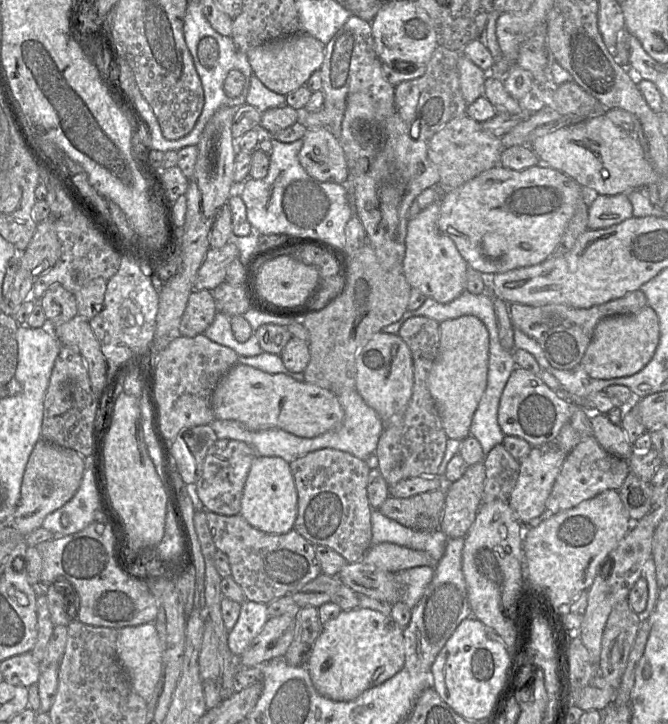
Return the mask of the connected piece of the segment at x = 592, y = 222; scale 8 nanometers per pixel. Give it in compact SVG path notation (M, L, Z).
M626 193L595 195L588 205L588 228L605 229L633 217L633 207Z

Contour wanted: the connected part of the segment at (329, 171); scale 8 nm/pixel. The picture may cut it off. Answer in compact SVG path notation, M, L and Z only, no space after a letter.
M326 128L307 129L298 154L301 166L321 182L345 184L348 168L342 147Z

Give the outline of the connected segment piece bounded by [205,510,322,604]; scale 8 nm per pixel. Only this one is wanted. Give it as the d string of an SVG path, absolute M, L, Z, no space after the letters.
M205 510L205 515L207 518L207 523L212 535L213 542L217 548L217 550L222 551L225 553L229 559L229 564L231 568L231 577L235 580L235 582L241 587L246 600L253 601L256 603L264 603L269 604L275 599L278 599L282 596L288 595L293 593L294 591L302 588L305 584L315 579L318 575L320 575L321 568L317 562L314 546L310 542L308 542L305 538L303 538L298 532L296 532L294 529L289 531L286 534L267 534L262 531L259 531L255 528L253 528L240 514L233 515L233 516L224 516L220 515L214 512L211 512L209 510Z

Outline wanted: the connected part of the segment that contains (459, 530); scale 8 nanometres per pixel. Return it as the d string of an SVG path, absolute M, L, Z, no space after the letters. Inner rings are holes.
M479 462L468 466L459 480L448 485L444 512L439 527L448 538L464 538L468 533L482 504L484 479L485 466L483 462Z

